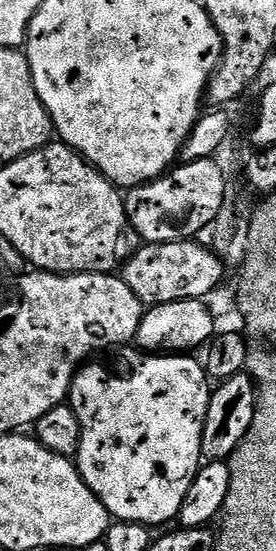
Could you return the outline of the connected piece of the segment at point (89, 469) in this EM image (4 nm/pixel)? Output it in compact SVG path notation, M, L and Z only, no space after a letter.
M146 353L141 356L143 359L131 369L127 375L113 375L102 363L87 362L78 368L78 374L74 376L70 393L68 396L68 405L80 417L80 449L76 456L78 472L84 477L88 489L100 497L100 501L108 509L108 513L115 520L123 523L145 523L147 525L154 523L168 523L179 518L181 506L184 504L185 494L189 492L189 487L193 484L198 475L202 458L202 434L204 433L204 421L208 413L208 405L212 394L212 383L206 373L206 368L201 362L198 363L186 353Z

